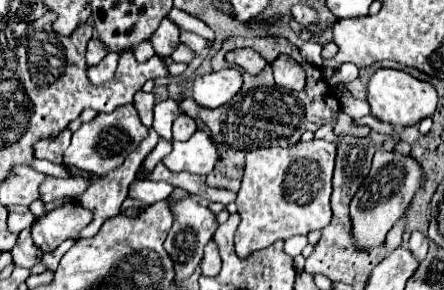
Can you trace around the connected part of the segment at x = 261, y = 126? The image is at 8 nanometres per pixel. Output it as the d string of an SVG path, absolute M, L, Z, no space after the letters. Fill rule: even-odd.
M229 39L223 43L223 47L213 55L211 59L211 67L213 71L231 67L225 61L227 51L233 51L237 47L251 47L255 49L265 61L269 61L269 69L265 69L259 75L249 75L243 71L243 89L265 89L269 85L269 89L273 91L239 91L239 99L235 97L227 109L225 107L217 107L217 109L203 109L199 107L193 99L183 99L181 101L181 109L185 115L193 117L199 125L201 131L207 131L213 135L213 143L217 145L219 153L221 153L221 161L217 161L217 165L213 167L213 173L209 173L205 177L205 183L209 187L223 187L223 189L231 189L237 191L241 177L243 177L243 167L245 167L245 155L247 151L259 149L259 147L271 147L271 145L279 145L279 147L289 147L299 143L301 135L305 131L317 131L321 125L325 125L329 119L337 119L335 125L335 135L359 135L365 137L369 133L369 127L363 127L363 131L355 131L351 117L341 113L339 109L339 101L333 97L327 81L323 79L323 73L319 67L311 65L309 61L305 61L299 53L299 49L295 45L291 45L287 39ZM279 55L289 55L293 57L297 63L301 63L301 67L305 69L305 89L303 91L287 91L283 87L279 87L273 81L273 71L271 71L271 63L279 57ZM225 113L233 113L235 117L239 115L239 119L229 119L229 115Z

